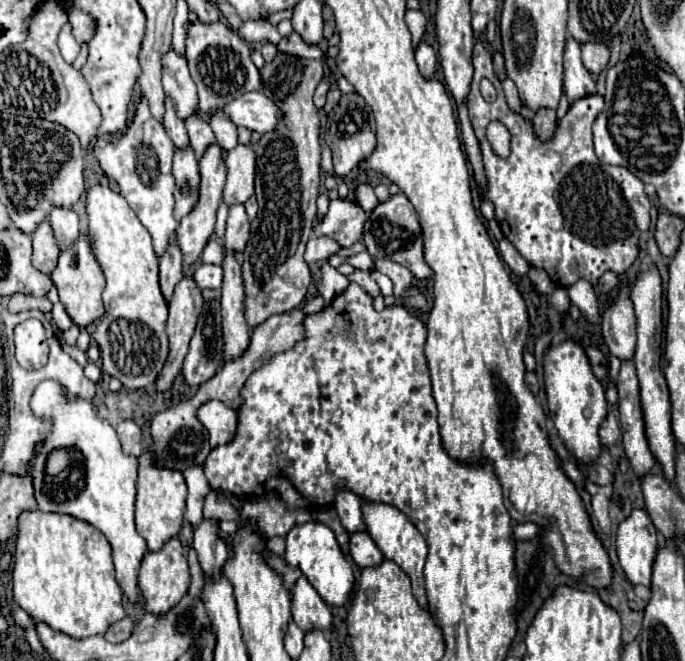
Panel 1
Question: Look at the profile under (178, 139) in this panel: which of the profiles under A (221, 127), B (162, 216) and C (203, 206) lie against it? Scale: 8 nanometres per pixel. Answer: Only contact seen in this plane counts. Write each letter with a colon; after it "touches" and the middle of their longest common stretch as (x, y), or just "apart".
A: apart
B: touches (168, 136)
C: apart

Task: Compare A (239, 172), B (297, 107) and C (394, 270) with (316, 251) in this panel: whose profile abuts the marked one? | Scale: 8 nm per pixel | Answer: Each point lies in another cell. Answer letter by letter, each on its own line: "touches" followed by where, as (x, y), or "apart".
A: apart
B: touches (305, 249)
C: apart

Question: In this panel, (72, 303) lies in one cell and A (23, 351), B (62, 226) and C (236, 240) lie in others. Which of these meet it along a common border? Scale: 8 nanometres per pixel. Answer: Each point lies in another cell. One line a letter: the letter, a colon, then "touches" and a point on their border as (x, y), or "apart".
A: apart
B: touches (74, 242)
C: apart

